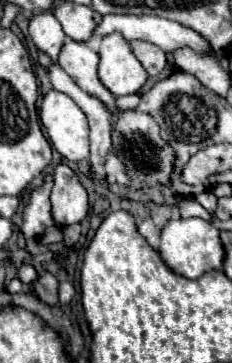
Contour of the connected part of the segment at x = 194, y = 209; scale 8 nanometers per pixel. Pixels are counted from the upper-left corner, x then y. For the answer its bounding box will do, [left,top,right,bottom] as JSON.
[178,200,212,222]

